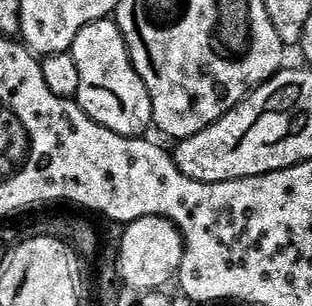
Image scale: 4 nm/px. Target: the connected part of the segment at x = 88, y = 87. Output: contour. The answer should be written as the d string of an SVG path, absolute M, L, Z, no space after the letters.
M111 18L95 19L87 23L74 37L70 48L74 65L78 69L78 89L75 102L98 125L110 129L115 135L140 137L147 127L153 126L152 102L142 77L134 69L119 29Z

